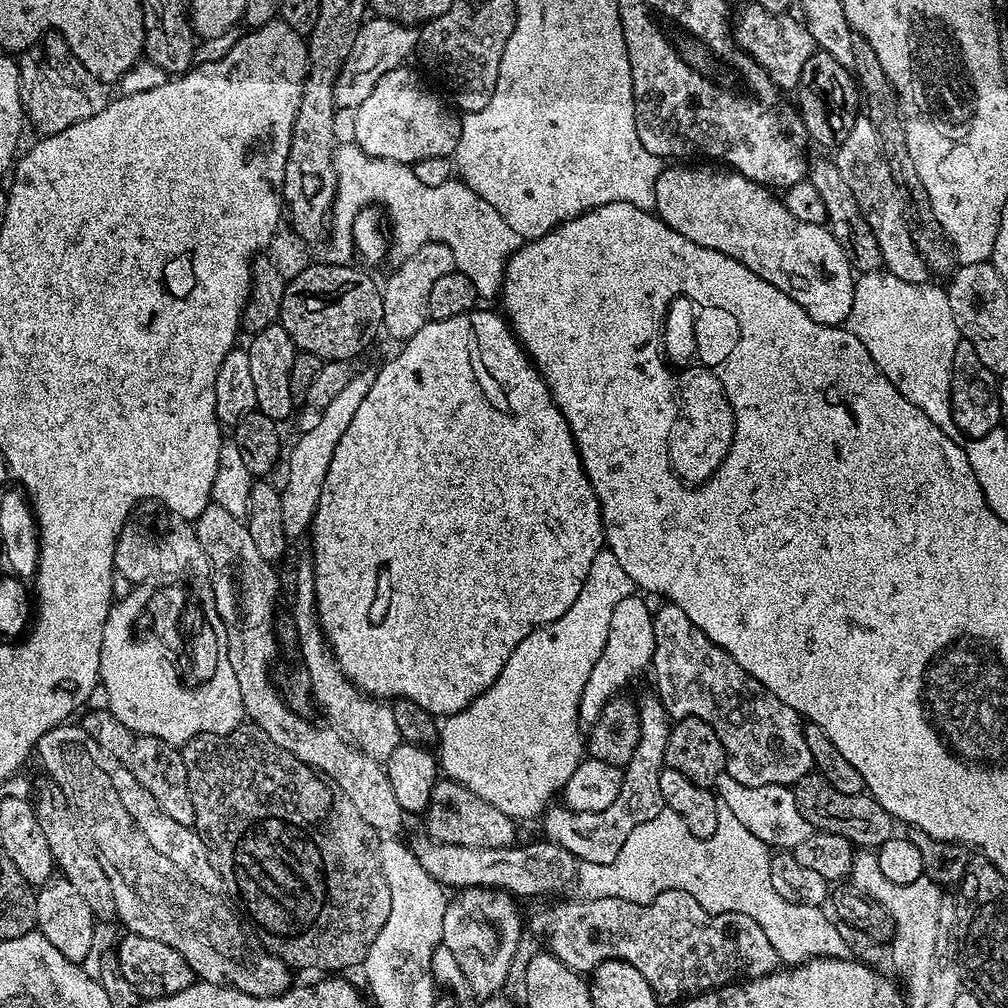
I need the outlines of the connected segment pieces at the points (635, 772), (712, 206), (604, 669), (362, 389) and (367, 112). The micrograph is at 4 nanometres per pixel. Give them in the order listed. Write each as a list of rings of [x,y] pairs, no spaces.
[[[655,694],[639,697],[638,718],[640,719],[638,750],[634,750],[634,758],[630,758],[630,762],[622,770],[624,781],[618,790],[618,798],[614,798],[614,802],[601,806],[594,812],[574,812],[569,808],[557,806],[557,808],[549,807],[543,813],[543,835],[565,848],[569,854],[576,857],[577,861],[614,862],[630,832],[636,826],[650,821],[650,818],[654,818],[664,808],[662,785],[658,783],[658,778],[660,772],[666,767],[664,755],[673,721],[662,706],[659,696]]]
[[[661,167],[654,186],[655,215],[682,238],[734,258],[770,286],[778,286],[814,322],[843,325],[858,304],[854,298],[856,276],[834,234],[824,224],[798,222],[773,189],[727,167],[712,167],[716,168]]]
[[[633,594],[622,599],[614,606],[613,615],[610,617],[609,633],[606,638],[606,646],[599,655],[598,662],[590,672],[584,692],[579,702],[579,723],[590,728],[597,718],[601,716],[602,710],[608,700],[619,695],[624,686],[644,668],[651,665],[654,654],[654,624],[653,611],[651,607],[642,600],[643,597]]]
[[[357,371],[346,386],[343,387],[333,400],[326,406],[321,414],[321,421],[314,430],[300,432],[297,435],[296,445],[292,448],[292,453],[287,453],[288,473],[284,476],[284,484],[280,488],[282,498],[282,530],[285,536],[295,538],[309,531],[312,523],[312,515],[316,512],[318,498],[322,494],[322,482],[326,478],[326,470],[330,470],[330,458],[334,458],[334,446],[338,446],[338,438],[346,434],[346,426],[350,426],[350,421],[354,419],[354,413],[358,411],[358,406],[362,406],[362,398],[370,394],[370,386],[374,382],[376,372]]]
[[[408,66],[395,68],[382,74],[366,102],[354,109],[351,139],[374,158],[409,166],[420,166],[423,160],[440,160],[443,156],[455,157],[461,117],[445,104]]]

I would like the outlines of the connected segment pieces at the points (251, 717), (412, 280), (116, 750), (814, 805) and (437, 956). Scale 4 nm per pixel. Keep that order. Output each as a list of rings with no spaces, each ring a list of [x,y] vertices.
[[[209,503],[208,508],[202,510],[202,514],[194,521],[196,537],[202,546],[202,550],[208,559],[207,571],[212,571],[212,582],[210,581],[211,603],[218,610],[218,614],[224,623],[226,638],[224,641],[229,647],[228,657],[230,667],[234,669],[234,678],[238,678],[238,690],[242,690],[242,706],[244,715],[251,723],[257,724],[270,736],[271,741],[282,750],[294,754],[307,766],[315,770],[320,776],[327,778],[335,787],[340,789],[350,802],[354,802],[354,807],[358,809],[358,814],[370,822],[370,826],[377,834],[392,838],[404,824],[406,813],[402,806],[398,806],[398,798],[394,798],[394,786],[390,786],[385,765],[367,756],[360,751],[351,740],[345,738],[335,727],[319,728],[316,724],[311,724],[301,713],[293,710],[288,701],[284,699],[281,689],[272,685],[272,663],[276,660],[276,644],[278,637],[274,631],[277,623],[276,599],[280,596],[280,580],[276,577],[273,561],[262,558],[262,554],[254,546],[250,539],[250,530],[247,523],[241,517],[222,510],[222,506]]]
[[[430,242],[422,246],[422,250],[414,250],[414,254],[395,265],[396,269],[389,274],[388,281],[382,284],[382,328],[386,336],[388,332],[390,339],[403,342],[422,330],[422,326],[429,321],[430,289],[434,287],[434,282],[438,282],[438,278],[442,278],[442,274],[453,272],[455,266],[450,246],[438,242]]]
[[[100,706],[93,712],[87,712],[79,717],[80,728],[86,730],[86,734],[90,734],[90,738],[94,738],[98,746],[118,758],[118,762],[122,762],[122,766],[126,766],[126,770],[130,770],[134,778],[138,778],[146,794],[150,794],[150,798],[158,802],[158,806],[166,815],[174,818],[174,822],[182,822],[182,826],[192,828],[195,822],[194,802],[190,802],[190,786],[186,782],[183,751],[177,745],[167,744],[146,734],[138,734],[122,726],[122,722],[118,722],[118,718],[114,718],[114,714],[109,712],[107,707]]]
[[[819,774],[803,776],[792,788],[792,793],[796,799],[796,808],[802,818],[806,818],[809,829],[838,834],[860,850],[879,850],[887,840],[893,839],[892,815],[882,810],[882,806],[878,806],[878,802],[867,794],[842,794]]]
[[[466,888],[449,899],[442,918],[440,945],[432,955],[431,977],[445,984],[448,987],[445,989],[465,1005],[475,1000],[491,1001],[507,982],[512,963],[517,963],[522,939],[515,903],[517,901],[509,893],[490,888]]]

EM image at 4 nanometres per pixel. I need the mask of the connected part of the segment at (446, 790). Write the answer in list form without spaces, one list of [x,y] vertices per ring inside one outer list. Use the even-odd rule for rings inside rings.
[[[440,778],[432,794],[432,802],[423,813],[427,839],[440,844],[470,846],[478,848],[506,848],[517,843],[517,821],[495,809],[490,802],[484,801],[478,794],[466,786],[449,778]]]

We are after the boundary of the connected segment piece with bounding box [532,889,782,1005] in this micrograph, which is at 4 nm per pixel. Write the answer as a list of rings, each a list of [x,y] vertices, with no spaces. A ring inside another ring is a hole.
[[[666,890],[659,893],[649,904],[635,904],[622,898],[577,898],[569,904],[556,904],[553,908],[544,908],[532,924],[548,939],[547,951],[556,956],[575,972],[591,974],[602,962],[621,960],[630,962],[654,990],[661,1005],[676,1004],[701,992],[711,992],[713,988],[725,988],[728,984],[757,980],[777,971],[782,961],[770,946],[770,938],[754,918],[737,912],[707,912],[686,890]]]

